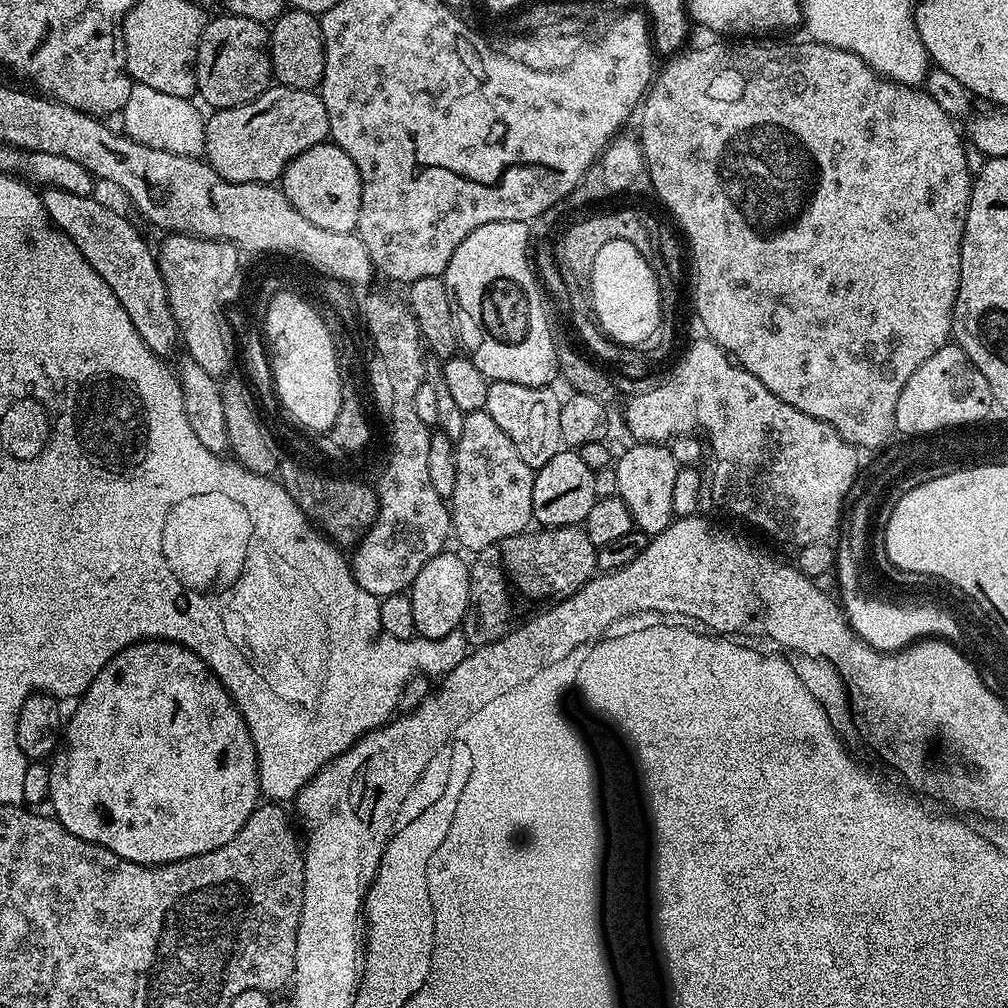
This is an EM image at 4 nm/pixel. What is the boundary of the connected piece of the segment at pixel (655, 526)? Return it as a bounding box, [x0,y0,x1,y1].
[614,442,678,537]

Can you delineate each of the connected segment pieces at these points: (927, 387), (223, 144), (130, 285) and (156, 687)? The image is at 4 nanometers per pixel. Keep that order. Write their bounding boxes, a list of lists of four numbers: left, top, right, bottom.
[[898,342,994,432],[203,86,329,184],[40,188,178,358],[48,640,261,864]]

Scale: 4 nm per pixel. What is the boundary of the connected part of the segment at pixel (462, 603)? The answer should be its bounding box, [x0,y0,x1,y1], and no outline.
[410,550,470,640]

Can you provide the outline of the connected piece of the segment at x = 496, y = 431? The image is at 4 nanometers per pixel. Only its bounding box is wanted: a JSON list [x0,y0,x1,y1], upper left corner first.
[450,411,535,554]

